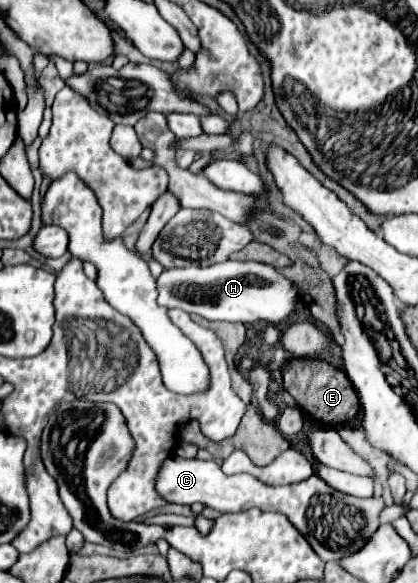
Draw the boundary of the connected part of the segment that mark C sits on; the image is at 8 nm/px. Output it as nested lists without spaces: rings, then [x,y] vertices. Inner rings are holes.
[[[173,455],[171,459],[163,463],[159,471],[159,479],[157,479],[157,489],[171,503],[193,505],[199,501],[221,513],[239,513],[239,511],[249,511],[253,507],[261,511],[283,513],[291,521],[291,525],[311,543],[311,547],[319,553],[323,561],[343,559],[347,553],[359,551],[381,525],[379,515],[385,509],[383,497],[357,499],[357,497],[341,495],[333,487],[327,487],[325,481],[317,475],[311,475],[309,479],[293,483],[293,485],[271,487],[249,473],[225,475],[215,461],[183,459],[177,455]],[[321,509],[327,509],[327,511],[321,511]]]

